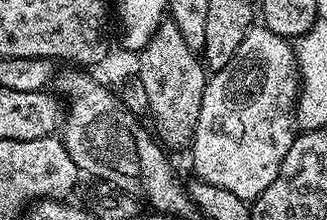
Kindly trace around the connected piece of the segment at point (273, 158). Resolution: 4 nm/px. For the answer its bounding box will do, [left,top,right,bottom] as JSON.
[190,25,300,200]

